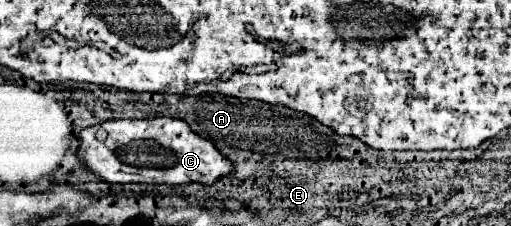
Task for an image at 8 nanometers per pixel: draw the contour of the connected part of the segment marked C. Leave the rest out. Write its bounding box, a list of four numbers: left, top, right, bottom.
[78,118,234,184]

